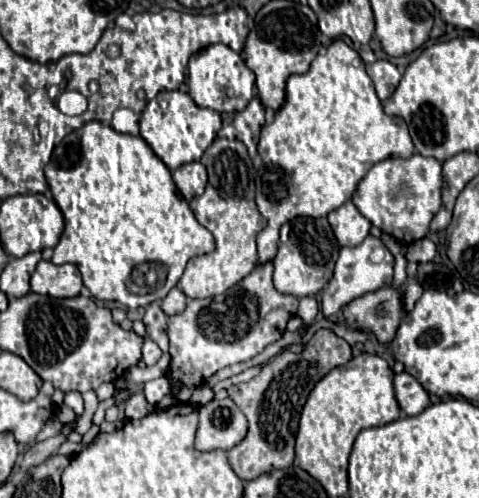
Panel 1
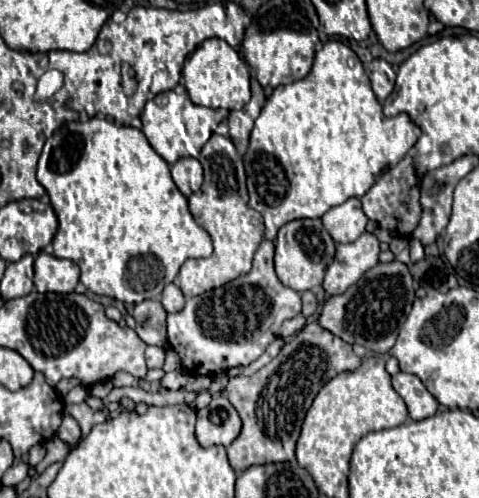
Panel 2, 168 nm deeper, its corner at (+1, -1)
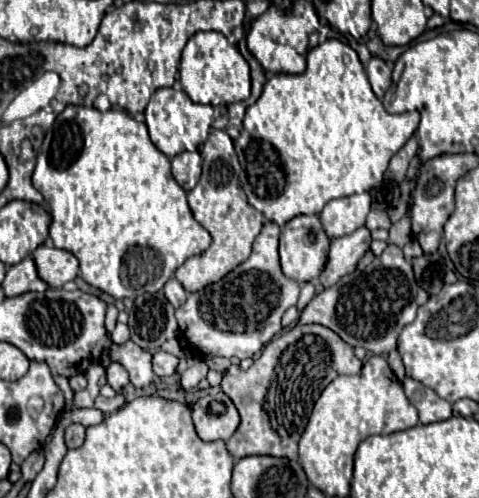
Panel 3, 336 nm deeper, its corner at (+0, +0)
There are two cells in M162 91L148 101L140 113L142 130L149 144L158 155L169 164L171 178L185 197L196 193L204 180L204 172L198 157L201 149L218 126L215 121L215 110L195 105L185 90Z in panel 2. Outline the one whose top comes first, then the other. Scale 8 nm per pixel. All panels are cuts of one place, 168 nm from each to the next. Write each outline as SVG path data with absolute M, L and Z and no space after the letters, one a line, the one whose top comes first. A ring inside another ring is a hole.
M174 89L158 93L154 99L147 102L140 113L145 137L169 166L183 157L198 158L201 149L218 126L215 110L195 105L185 90L181 90L181 93L177 93L178 91L179 89Z
M183 157L170 165L171 178L185 197L196 193L204 180L204 172L198 158Z

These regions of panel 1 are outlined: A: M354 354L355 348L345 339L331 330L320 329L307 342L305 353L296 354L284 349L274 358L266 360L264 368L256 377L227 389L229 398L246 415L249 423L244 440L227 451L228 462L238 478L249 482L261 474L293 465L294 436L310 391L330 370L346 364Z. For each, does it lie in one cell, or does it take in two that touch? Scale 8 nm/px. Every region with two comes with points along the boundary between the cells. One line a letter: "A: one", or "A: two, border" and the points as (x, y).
A: one

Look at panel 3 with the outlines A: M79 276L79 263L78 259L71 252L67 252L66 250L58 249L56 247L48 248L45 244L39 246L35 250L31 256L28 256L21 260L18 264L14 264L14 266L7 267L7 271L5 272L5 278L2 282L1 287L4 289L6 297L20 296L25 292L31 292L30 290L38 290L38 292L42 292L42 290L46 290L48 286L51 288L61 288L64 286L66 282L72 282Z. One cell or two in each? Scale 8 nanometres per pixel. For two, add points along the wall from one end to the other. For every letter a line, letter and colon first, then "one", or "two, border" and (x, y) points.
A: two, border (30, 257), (33, 259), (37, 275), (48, 285)

